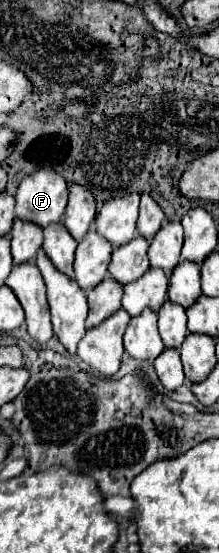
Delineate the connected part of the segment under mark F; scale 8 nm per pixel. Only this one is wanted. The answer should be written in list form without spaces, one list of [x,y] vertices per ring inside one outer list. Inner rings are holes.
[[[40,170],[26,176],[16,192],[16,218],[46,228],[64,216],[68,186],[56,172]]]

